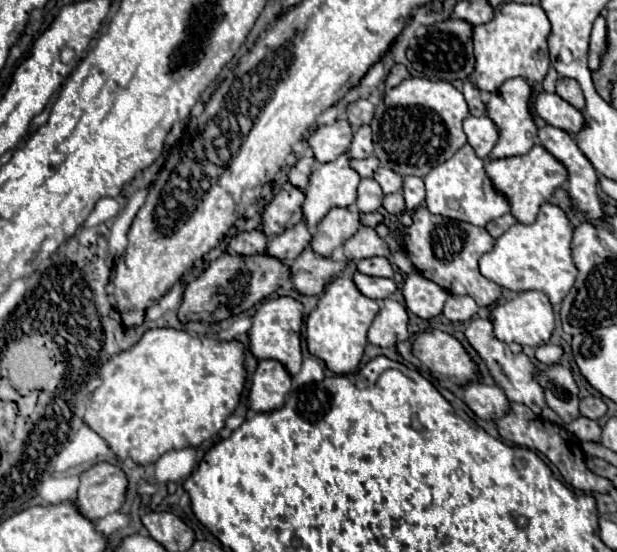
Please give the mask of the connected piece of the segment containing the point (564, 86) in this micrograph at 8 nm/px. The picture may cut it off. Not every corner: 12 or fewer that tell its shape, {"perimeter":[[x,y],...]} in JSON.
{"perimeter":[[559,78],[557,94],[579,110],[585,108],[581,86]]}

